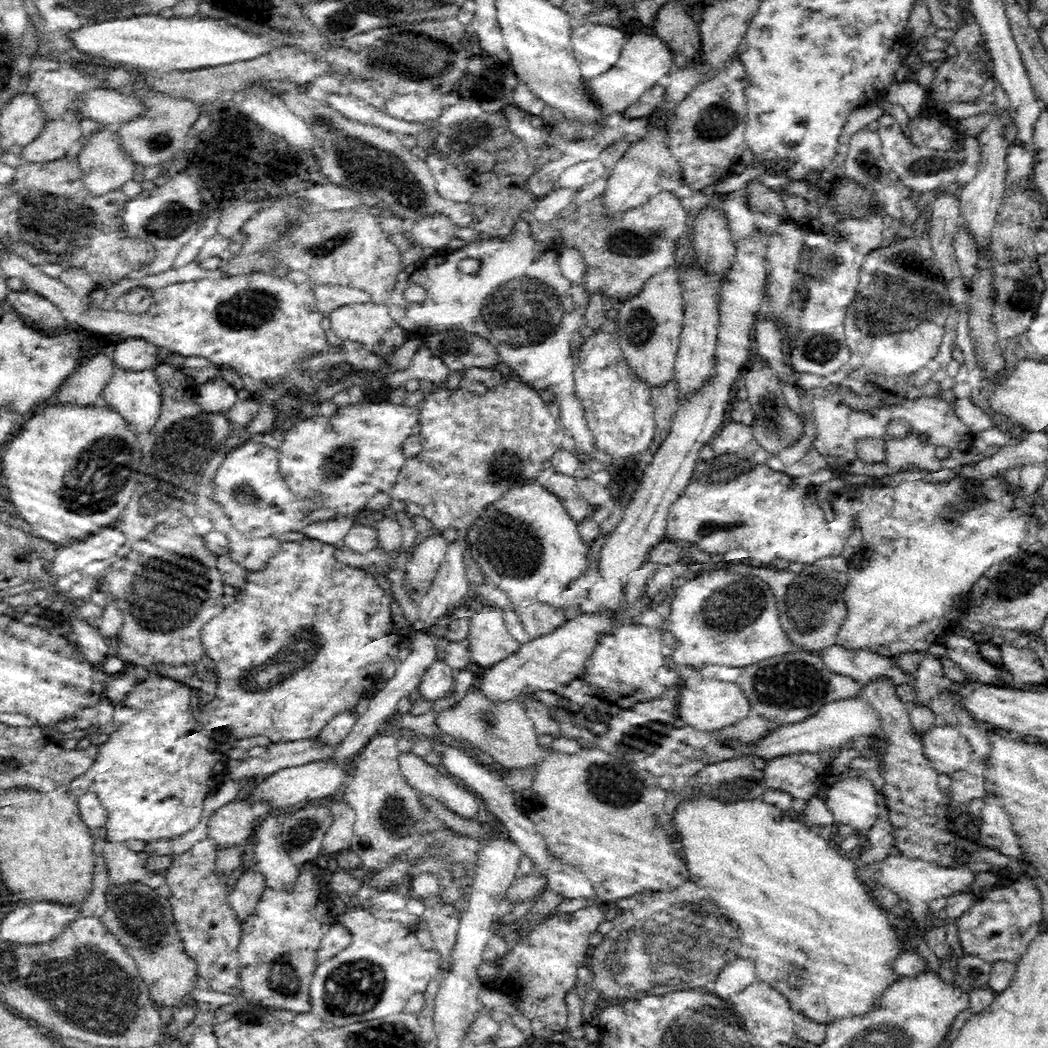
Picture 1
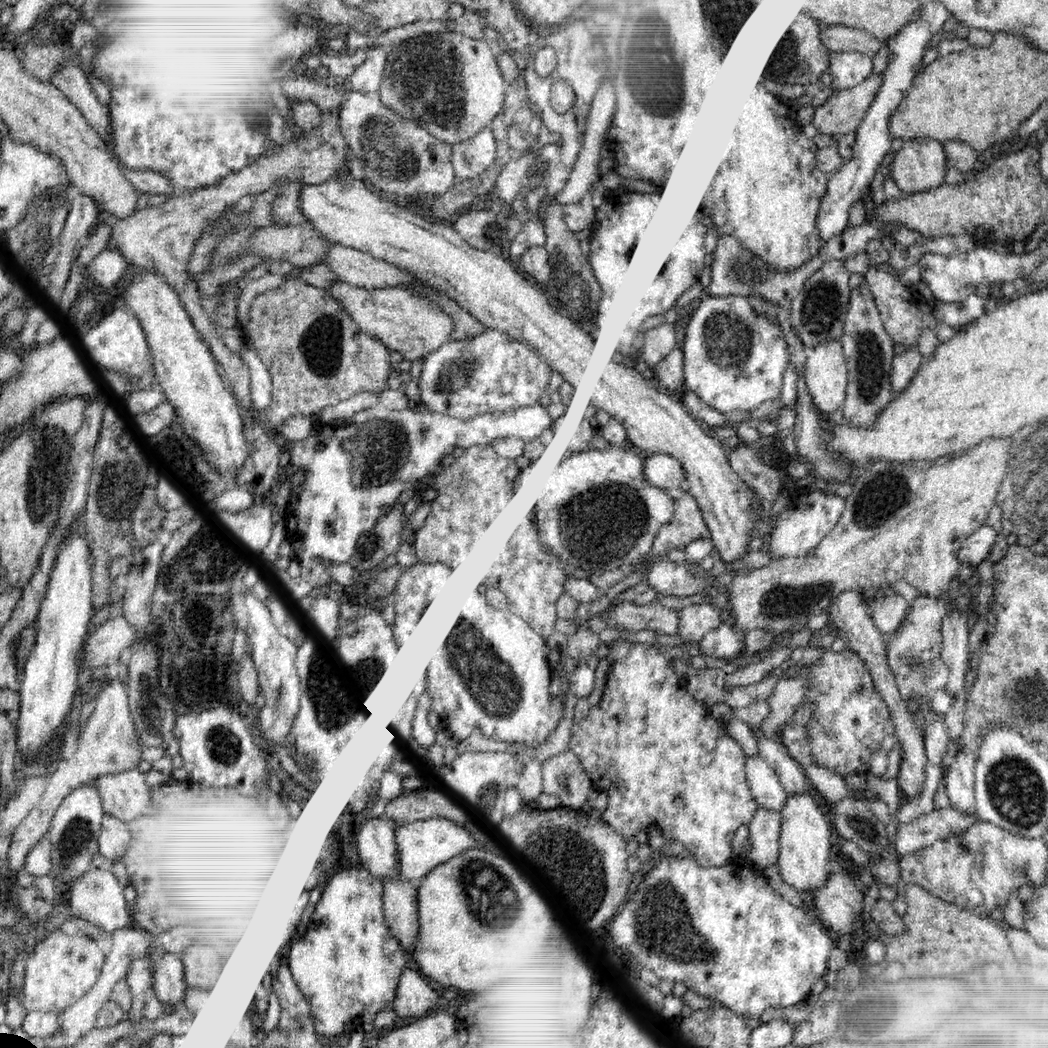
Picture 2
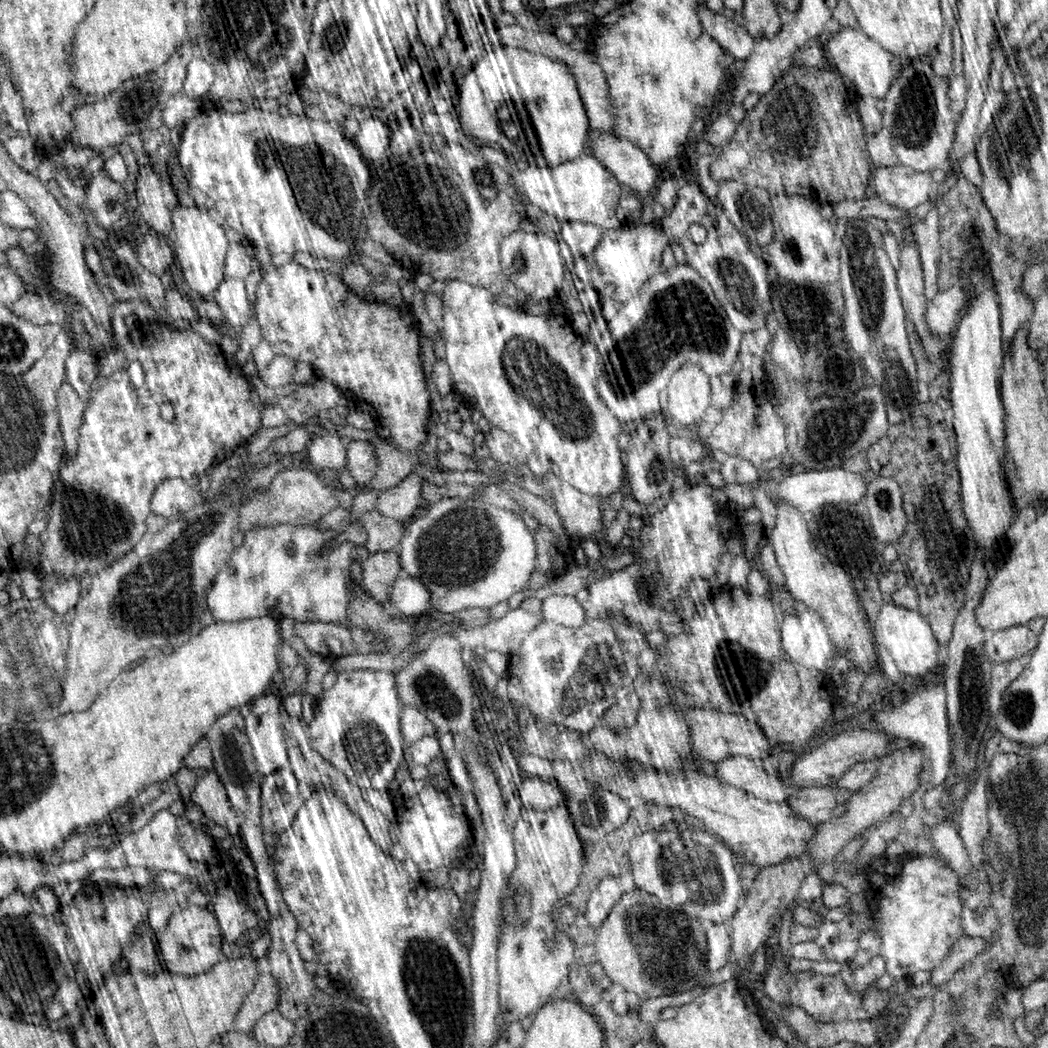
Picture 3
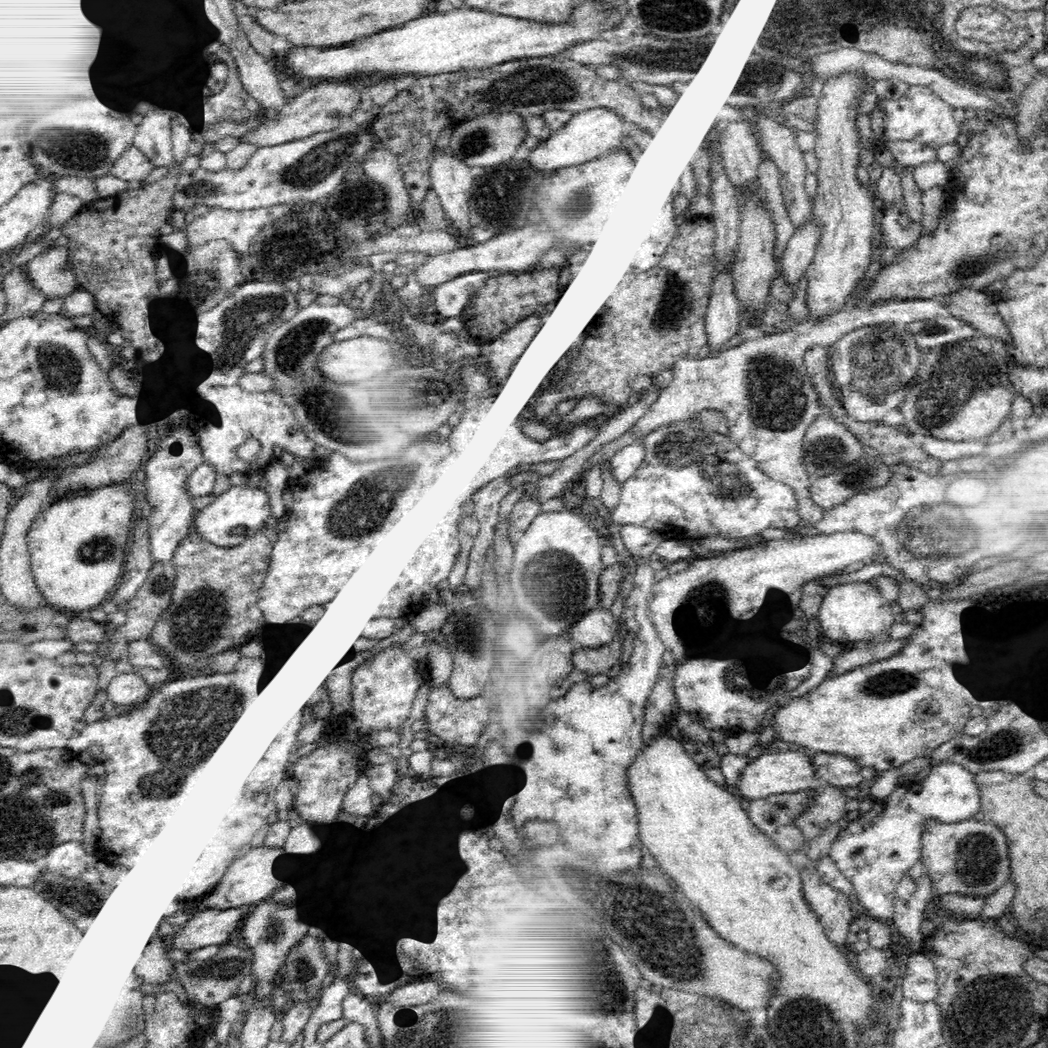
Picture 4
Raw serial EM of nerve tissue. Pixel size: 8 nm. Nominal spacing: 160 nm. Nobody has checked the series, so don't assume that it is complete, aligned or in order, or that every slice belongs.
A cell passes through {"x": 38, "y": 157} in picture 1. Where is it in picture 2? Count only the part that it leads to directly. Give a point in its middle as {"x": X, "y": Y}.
{"x": 114, "y": 840}

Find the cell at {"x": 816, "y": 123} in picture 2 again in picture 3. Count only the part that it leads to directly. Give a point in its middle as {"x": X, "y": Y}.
{"x": 262, "y": 1000}

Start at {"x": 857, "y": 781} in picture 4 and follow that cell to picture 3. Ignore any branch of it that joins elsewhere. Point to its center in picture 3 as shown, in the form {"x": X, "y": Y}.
{"x": 278, "y": 803}

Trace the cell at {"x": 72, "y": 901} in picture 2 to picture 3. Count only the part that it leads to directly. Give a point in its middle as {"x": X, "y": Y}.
{"x": 870, "y": 68}

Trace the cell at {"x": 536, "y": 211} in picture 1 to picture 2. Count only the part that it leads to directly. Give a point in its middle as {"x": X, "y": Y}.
{"x": 263, "y": 384}

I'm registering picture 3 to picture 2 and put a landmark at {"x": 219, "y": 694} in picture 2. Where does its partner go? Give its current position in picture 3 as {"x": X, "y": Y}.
{"x": 804, "y": 291}

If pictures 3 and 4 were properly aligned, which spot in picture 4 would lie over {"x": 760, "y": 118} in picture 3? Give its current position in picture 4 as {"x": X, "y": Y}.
{"x": 91, "y": 296}

